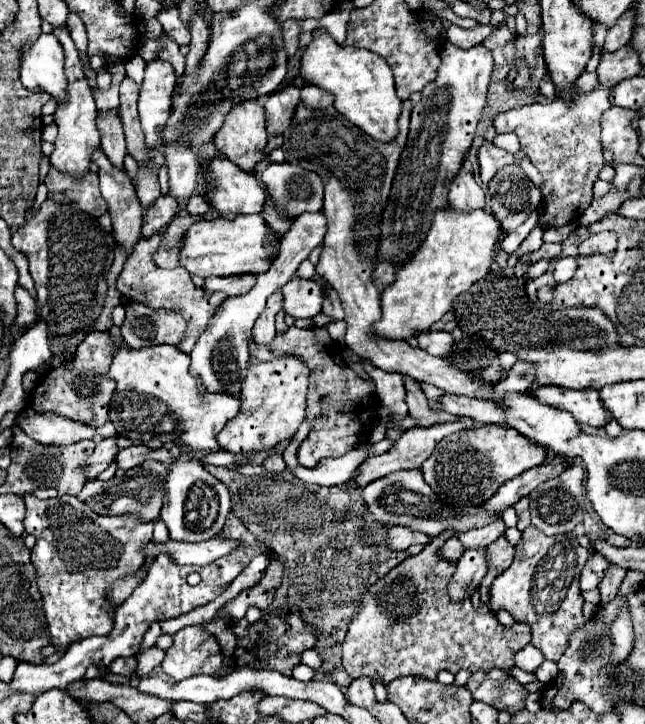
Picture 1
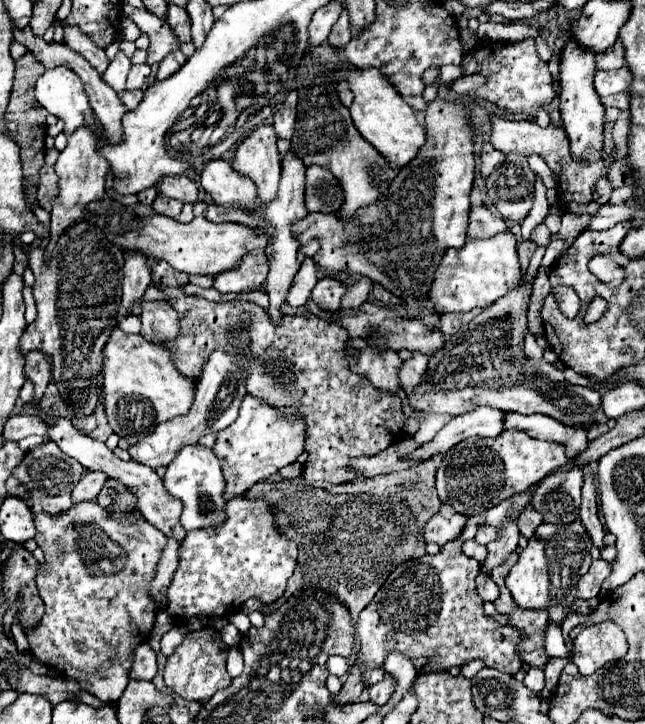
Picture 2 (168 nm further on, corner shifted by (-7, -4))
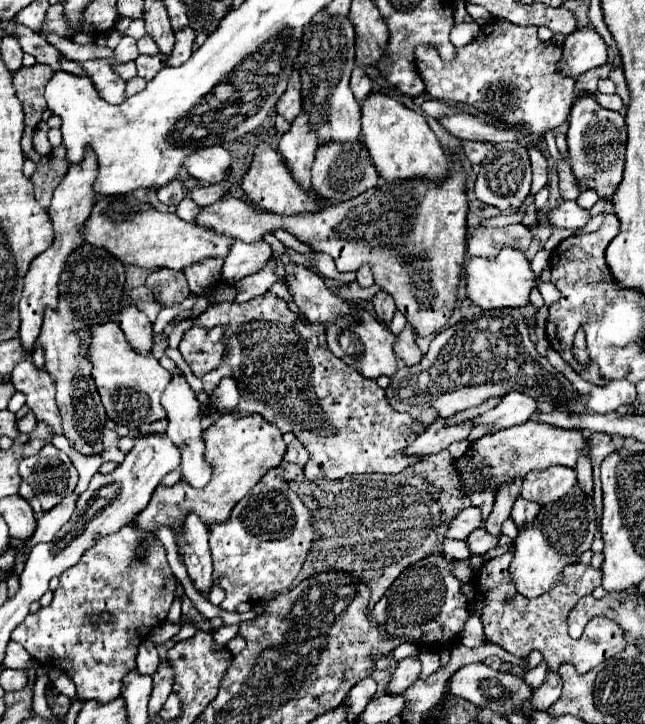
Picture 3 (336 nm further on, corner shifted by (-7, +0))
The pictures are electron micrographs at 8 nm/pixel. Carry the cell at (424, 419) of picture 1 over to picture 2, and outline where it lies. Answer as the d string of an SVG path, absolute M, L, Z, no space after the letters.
M413 352L413 358L403 362L403 366L399 370L399 378L401 378L401 386L407 396L413 396L417 392L417 388L423 384L423 376L427 372L427 362L429 362L429 356L423 356L417 352Z

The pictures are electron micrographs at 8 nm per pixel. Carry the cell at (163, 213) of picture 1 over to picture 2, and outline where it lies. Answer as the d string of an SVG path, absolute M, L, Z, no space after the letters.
M157 196L151 208L153 208L153 212L157 212L161 216L169 216L169 218L177 220L179 214L181 214L181 210L183 210L183 202L167 198L167 196Z

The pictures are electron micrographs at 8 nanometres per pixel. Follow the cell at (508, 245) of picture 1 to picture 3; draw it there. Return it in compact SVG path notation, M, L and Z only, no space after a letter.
M491 18L487 24L479 28L479 34L473 42L469 42L463 48L457 48L457 56L451 62L445 62L439 52L433 46L417 46L415 48L415 64L419 70L419 76L425 82L427 92L435 100L443 102L457 102L457 104L469 104L477 108L479 112L489 114L491 118L497 118L503 124L509 126L523 126L527 130L527 150L531 156L531 168L533 168L533 186L531 186L531 196L535 196L545 184L547 184L547 160L539 148L539 142L545 138L549 130L559 128L573 106L573 86L575 80L559 76L557 74L557 60L561 58L561 46L555 44L543 44L537 38L537 28L521 28L505 20L495 20Z

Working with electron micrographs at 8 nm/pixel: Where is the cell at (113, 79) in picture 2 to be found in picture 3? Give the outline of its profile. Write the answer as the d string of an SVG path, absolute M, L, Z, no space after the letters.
M125 36L119 46L115 48L115 58L119 62L129 62L129 60L135 60L139 56L139 50L137 50L137 40L131 38L131 36Z

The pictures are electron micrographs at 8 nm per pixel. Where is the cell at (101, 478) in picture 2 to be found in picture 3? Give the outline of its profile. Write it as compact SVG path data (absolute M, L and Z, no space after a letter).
M71 494L67 498L61 500L61 504L57 504L53 510L45 512L41 516L41 520L37 520L37 530L35 534L25 542L27 548L33 548L35 544L39 542L47 542L47 540L53 540L55 532L71 518L71 512L75 510L75 500L77 500L77 494Z

